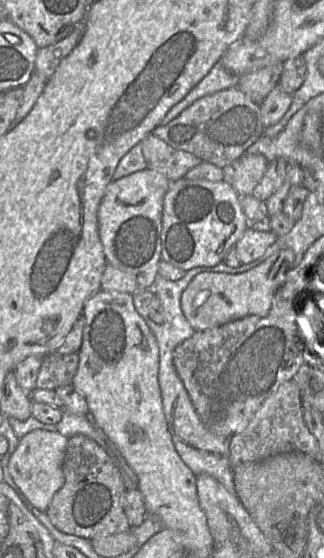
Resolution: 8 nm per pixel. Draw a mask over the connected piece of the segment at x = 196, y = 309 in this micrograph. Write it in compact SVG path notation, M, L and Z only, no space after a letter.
M281 249L262 263L241 273L199 273L181 295L182 311L195 331L218 327L249 315L266 316L275 292L294 268L294 260L295 254L291 249Z

